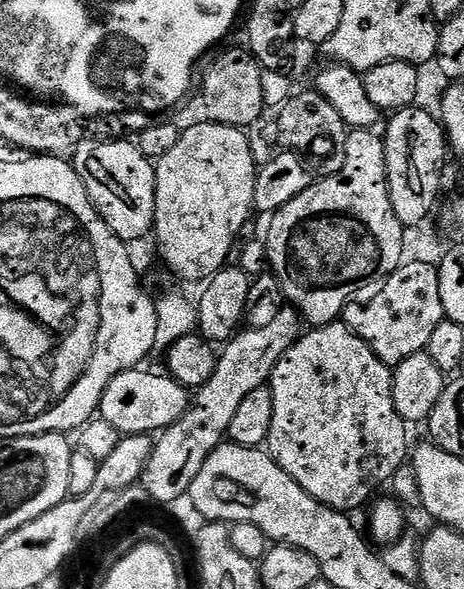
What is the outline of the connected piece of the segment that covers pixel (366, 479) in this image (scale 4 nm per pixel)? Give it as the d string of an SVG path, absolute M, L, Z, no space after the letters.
M338 320L302 333L297 342L291 344L291 348L287 348L287 352L283 352L279 364L275 364L273 375L269 377L267 383L270 392L273 393L273 411L271 412L267 453L277 461L279 468L283 468L283 472L287 472L287 476L294 478L315 500L319 500L325 506L330 506L332 510L354 512L353 510L359 509L365 501L368 503L374 497L372 494L381 485L385 486L399 467L406 465L411 454L409 434L405 431L408 430L407 423L399 416L399 412L395 412L395 400L391 400L392 383L391 367L383 364L383 360L379 360L379 356L375 356L375 352L371 352L369 345L359 336L355 336L355 332L351 332L351 328L346 326L344 321Z

